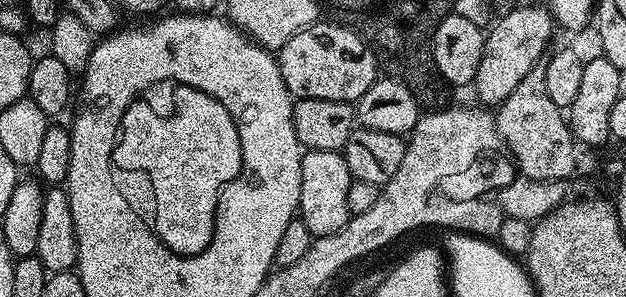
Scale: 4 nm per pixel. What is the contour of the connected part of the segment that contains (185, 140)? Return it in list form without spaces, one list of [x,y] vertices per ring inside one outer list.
[[[200,92],[200,116],[172,116],[170,124],[158,120],[150,108],[131,104],[120,123],[120,135],[112,158],[126,168],[146,168],[152,172],[152,180],[156,180],[156,200],[160,200],[160,220],[164,220],[164,216],[172,216],[172,212],[180,216],[180,204],[184,204],[184,196],[188,196],[188,224],[160,224],[164,240],[168,240],[172,248],[180,248],[180,252],[196,252],[196,248],[204,248],[204,240],[208,240],[208,228],[212,228],[212,200],[218,200],[221,192],[235,181],[244,167],[236,119],[229,114],[228,105],[223,99],[205,92]]]

